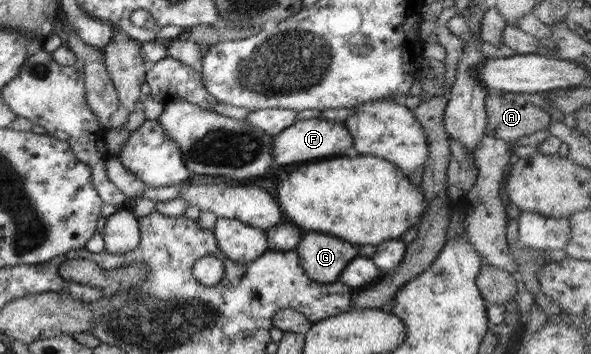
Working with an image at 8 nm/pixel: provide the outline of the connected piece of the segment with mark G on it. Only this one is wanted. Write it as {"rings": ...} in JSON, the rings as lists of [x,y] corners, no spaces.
{"rings":[[[308,232],[306,236],[302,236],[302,240],[297,243],[294,250],[298,253],[300,264],[306,276],[313,282],[327,284],[339,281],[341,273],[345,270],[349,261],[359,255],[358,249],[359,246],[344,242],[344,240],[335,236]]]}

